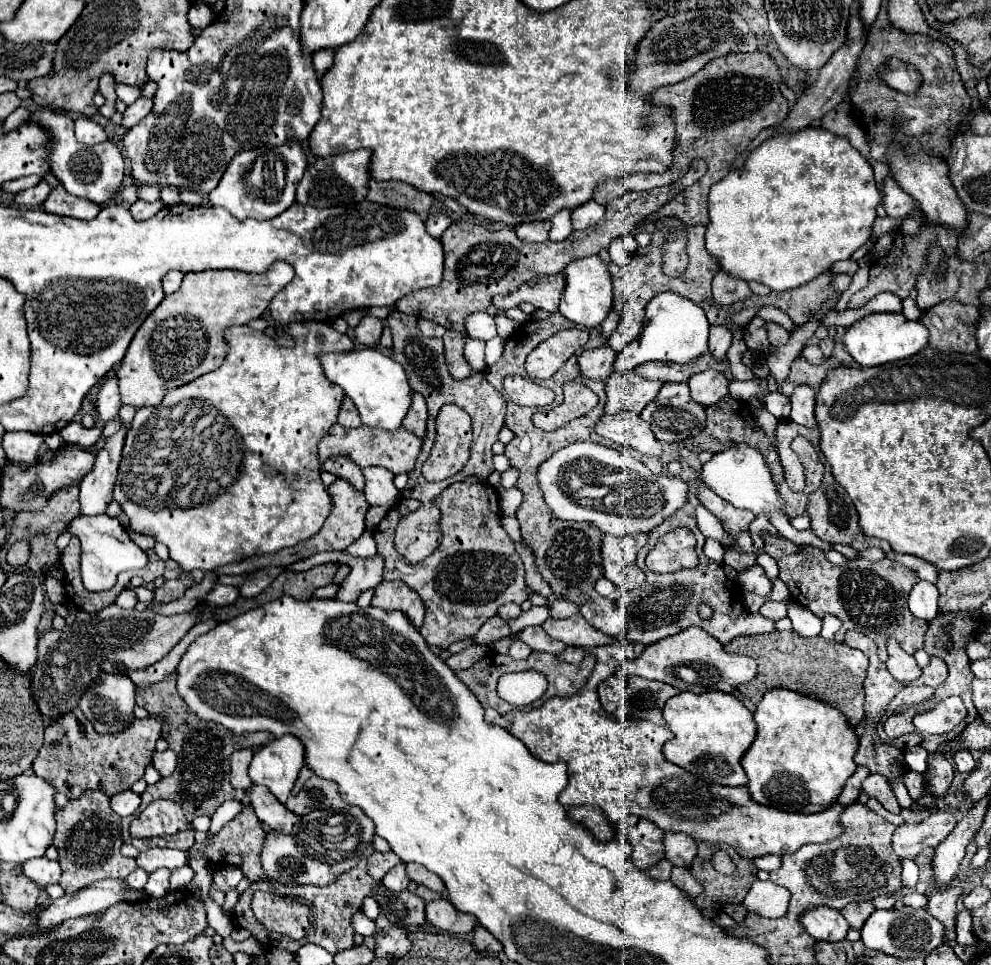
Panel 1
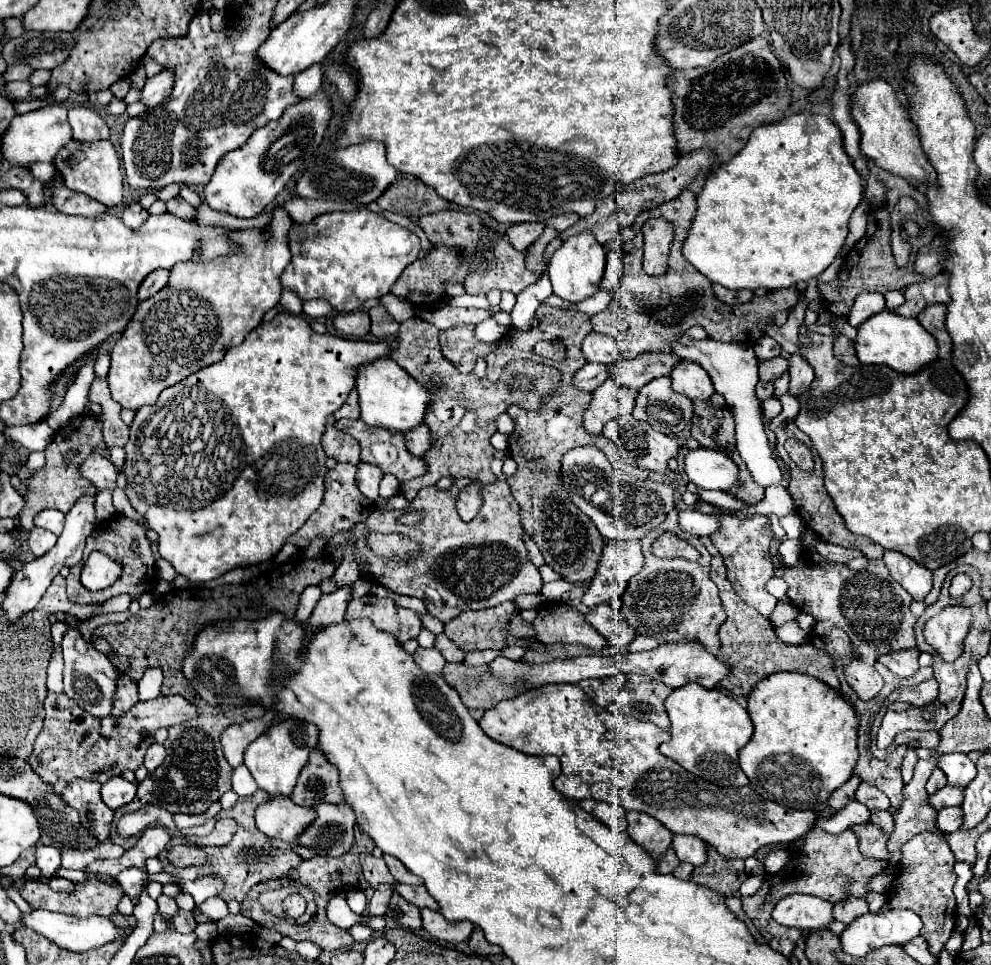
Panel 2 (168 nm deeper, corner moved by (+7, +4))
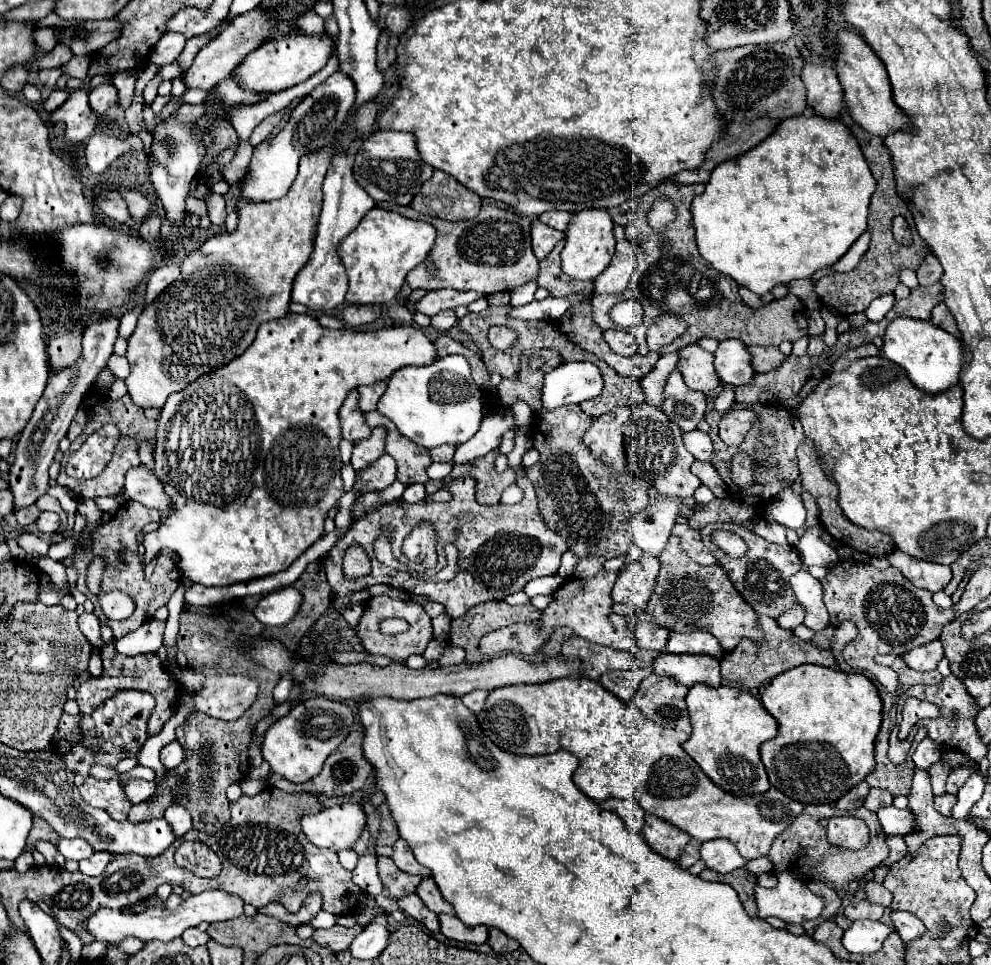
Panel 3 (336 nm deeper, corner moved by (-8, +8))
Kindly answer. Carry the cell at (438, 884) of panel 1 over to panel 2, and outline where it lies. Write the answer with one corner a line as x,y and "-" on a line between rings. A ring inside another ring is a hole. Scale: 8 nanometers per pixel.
384,855
384,859
386,859
386,865
388,865
388,869
390,869
390,873
392,873
392,877
398,881
398,883
408,883
408,885
422,885
422,879
420,877
416,877
416,875
412,875
398,859
392,859
390,855

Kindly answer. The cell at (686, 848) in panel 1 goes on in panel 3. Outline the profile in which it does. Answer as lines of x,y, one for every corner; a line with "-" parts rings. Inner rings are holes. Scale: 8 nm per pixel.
711,839
701,843
701,859
709,869
719,873
729,873
747,865
747,859
743,859
737,847
727,839

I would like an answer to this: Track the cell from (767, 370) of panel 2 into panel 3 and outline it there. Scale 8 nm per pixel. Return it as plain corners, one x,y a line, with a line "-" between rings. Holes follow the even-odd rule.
751,347
753,355
753,367
757,373
769,373
771,369
777,369
783,365
787,355
779,351
779,347

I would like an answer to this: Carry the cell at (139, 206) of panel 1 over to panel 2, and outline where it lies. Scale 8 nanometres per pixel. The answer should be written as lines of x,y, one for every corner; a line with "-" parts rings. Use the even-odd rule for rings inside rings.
138,203
128,205
122,213
122,221
128,229
140,229
146,223
146,219
148,219
148,211

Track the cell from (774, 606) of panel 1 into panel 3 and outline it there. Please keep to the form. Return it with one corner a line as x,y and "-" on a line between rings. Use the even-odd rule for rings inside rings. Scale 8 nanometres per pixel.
714,523
705,526
701,529
701,537
703,543
714,557
719,559
721,567
727,571
729,579
733,581
735,589
741,593
741,597
761,615
767,615
767,617
773,617
777,619
783,611
787,611
797,599
795,599
795,593
789,585
789,577
793,573
797,573
801,569
801,559
799,555
795,555
795,549
793,547
781,547
781,545
773,545
773,543
767,543
765,539
761,539
759,535
751,533
747,528
741,527
734,523
-
726,529
732,531
735,535
739,535
745,543
747,543
747,553
743,557
729,557
725,551
720,551
713,545
711,541
711,535
714,531

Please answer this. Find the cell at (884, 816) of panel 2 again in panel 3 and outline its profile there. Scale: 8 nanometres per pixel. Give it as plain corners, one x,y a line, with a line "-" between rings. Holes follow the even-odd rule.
893,835
893,837
887,837
887,845
889,845
889,857
881,863
881,865
891,865
895,861
899,861
903,855
905,855
905,841
901,835

